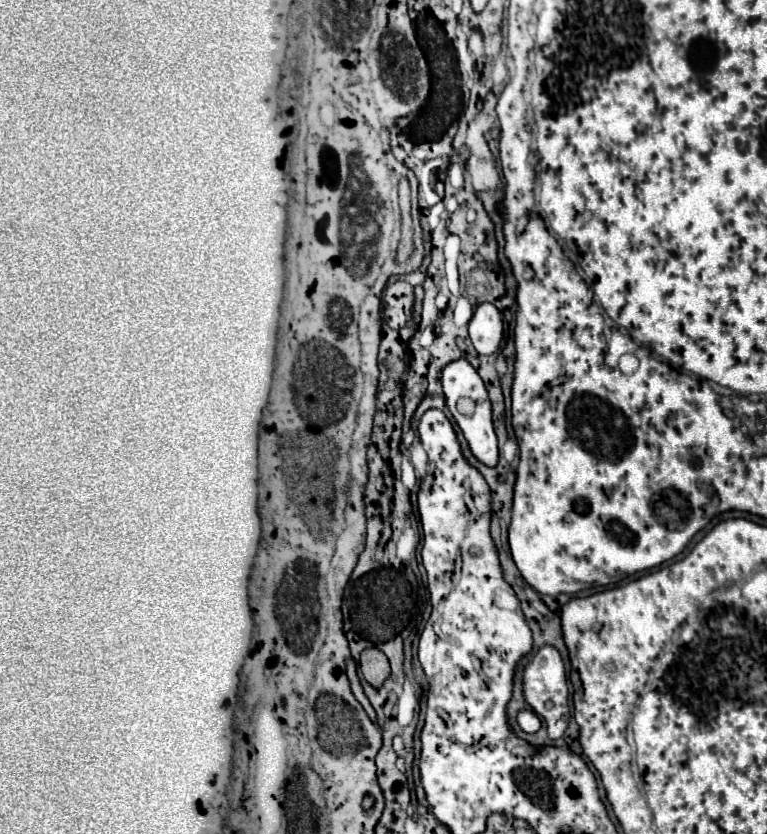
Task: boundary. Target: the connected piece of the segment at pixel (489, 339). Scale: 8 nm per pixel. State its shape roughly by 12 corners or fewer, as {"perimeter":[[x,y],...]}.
{"perimeter":[[480,303],[470,339],[480,355],[492,355],[504,339],[502,315]]}

